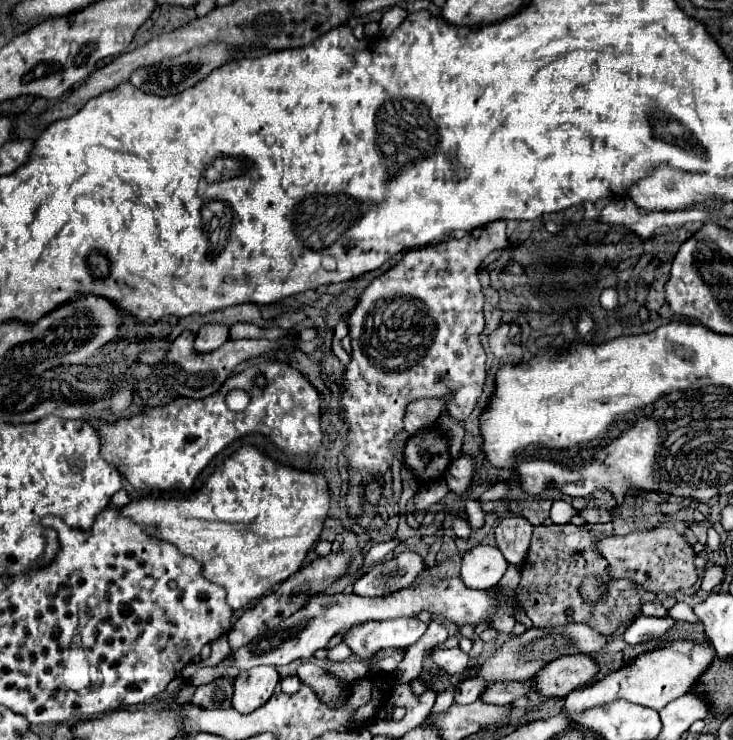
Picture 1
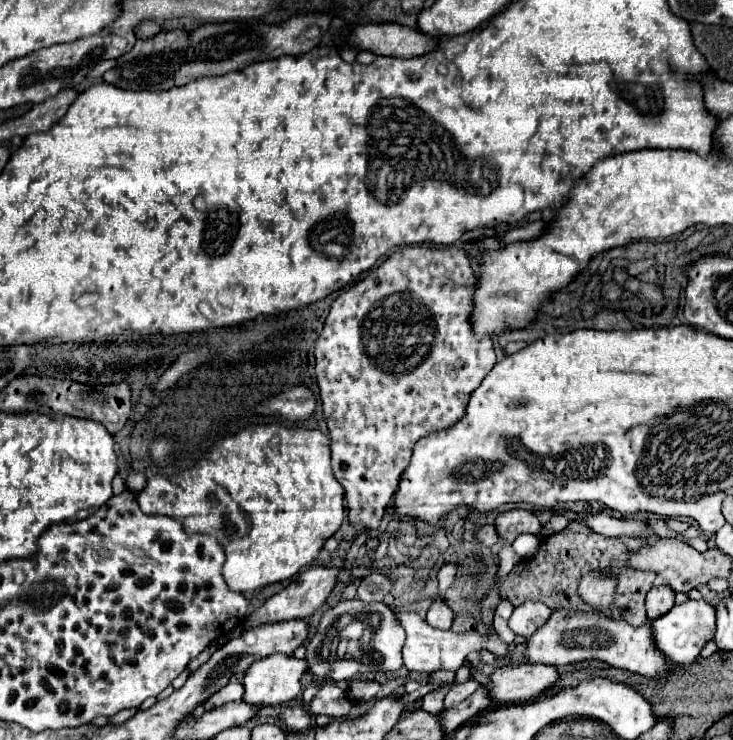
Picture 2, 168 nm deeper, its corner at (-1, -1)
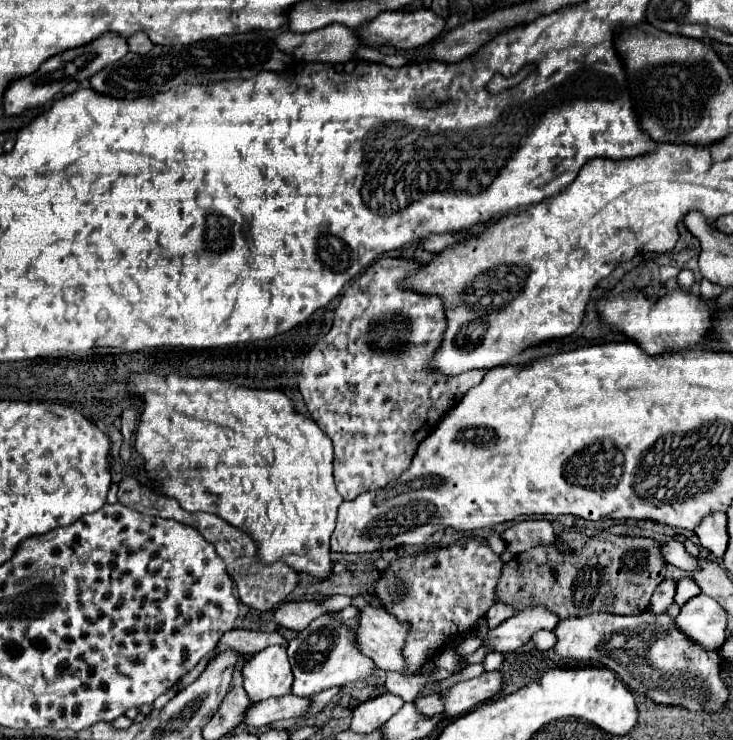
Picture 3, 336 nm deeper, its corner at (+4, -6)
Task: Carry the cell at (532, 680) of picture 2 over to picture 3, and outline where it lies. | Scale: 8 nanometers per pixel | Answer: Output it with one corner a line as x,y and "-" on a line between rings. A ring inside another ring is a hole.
495,669
441,691
441,695
445,695
445,715
457,717
461,713
471,711
483,701
493,699
503,689
503,685
505,685
505,675
501,669

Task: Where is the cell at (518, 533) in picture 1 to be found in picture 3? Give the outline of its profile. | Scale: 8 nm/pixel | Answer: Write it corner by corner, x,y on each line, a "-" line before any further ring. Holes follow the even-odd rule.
527,519
527,521
515,521
509,529
501,533
507,551
511,555
519,555
523,551
529,551
531,547
541,545
553,545
557,543
557,535
547,519

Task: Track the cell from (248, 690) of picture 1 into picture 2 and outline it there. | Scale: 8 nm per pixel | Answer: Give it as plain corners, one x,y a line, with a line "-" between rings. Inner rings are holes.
270,654
270,658
254,662
244,676
244,702
258,706
288,704
302,692
300,676
304,668
304,660
286,654

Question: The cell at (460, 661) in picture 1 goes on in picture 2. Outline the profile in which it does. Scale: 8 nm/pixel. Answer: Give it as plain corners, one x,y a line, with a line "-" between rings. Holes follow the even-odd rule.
402,610
398,614
398,624
406,632
406,642
402,646
402,656
404,656
404,666
408,672
424,672
432,674
438,670
458,670
470,652
478,649
487,650
496,658
503,658
507,654
507,644
502,642
496,631
486,633
473,629
466,633
458,634
452,630
438,630
432,628
418,612
414,610

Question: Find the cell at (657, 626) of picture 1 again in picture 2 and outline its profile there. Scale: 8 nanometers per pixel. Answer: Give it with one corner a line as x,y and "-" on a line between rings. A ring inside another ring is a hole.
686,600
684,604
676,604
668,614
654,620
652,624
654,624
654,642
668,658
676,662
694,662
694,658
700,656
702,648
714,638
714,606
708,604
706,600

